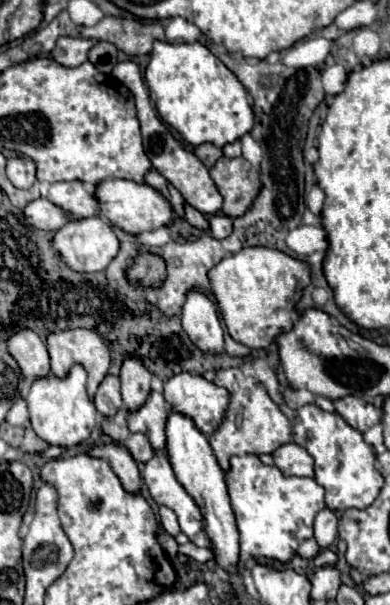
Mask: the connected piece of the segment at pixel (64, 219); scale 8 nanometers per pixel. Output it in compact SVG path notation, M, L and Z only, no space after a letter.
M36 199L26 205L24 215L28 221L42 231L58 231L58 227L64 227L70 221L76 221L74 215L68 211L62 211L62 207L50 203L48 199Z

